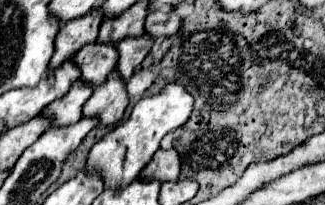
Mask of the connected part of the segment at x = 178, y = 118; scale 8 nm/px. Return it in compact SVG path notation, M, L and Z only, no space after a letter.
M168 84L162 92L154 96L146 96L136 102L132 114L118 122L112 130L108 130L102 140L98 140L88 156L88 170L96 172L104 178L104 188L122 188L132 182L140 170L150 162L154 152L160 146L160 140L166 132L180 128L192 114L194 98L180 84Z

